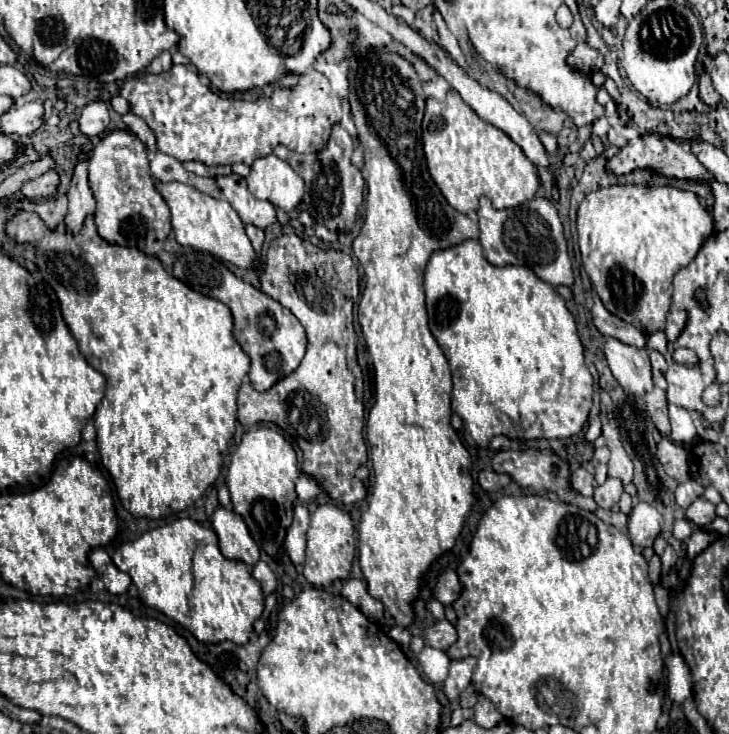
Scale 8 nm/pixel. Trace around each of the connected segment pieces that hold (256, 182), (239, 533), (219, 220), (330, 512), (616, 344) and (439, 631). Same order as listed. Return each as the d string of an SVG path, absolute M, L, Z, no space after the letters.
M270 154L268 158L258 158L252 164L252 172L246 178L248 190L260 198L268 200L284 212L296 210L304 196L304 180L288 166L288 162Z
M220 506L212 516L212 530L218 536L220 552L228 560L240 560L246 566L254 566L260 560L260 550L252 542L252 536L248 534L244 520L232 510Z
M156 182L156 190L164 198L170 208L170 222L176 234L176 240L182 246L190 246L202 252L210 252L226 262L232 262L240 268L248 268L254 262L254 248L244 234L244 222L232 210L232 206L224 200L216 200L212 196L200 194L188 184L182 182Z
M334 504L318 506L312 514L310 530L308 530L308 546L306 546L306 562L304 562L304 576L316 588L330 586L334 580L344 580L350 574L352 560L356 554L356 538L354 538L354 524L348 512Z
M606 338L603 354L620 386L632 396L644 396L652 390L652 366L646 350L628 346L616 338Z
M438 620L436 624L428 626L422 634L424 642L432 648L446 650L452 642L456 642L456 628L448 620Z

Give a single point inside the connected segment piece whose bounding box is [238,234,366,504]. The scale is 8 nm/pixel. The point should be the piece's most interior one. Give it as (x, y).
(319, 405)

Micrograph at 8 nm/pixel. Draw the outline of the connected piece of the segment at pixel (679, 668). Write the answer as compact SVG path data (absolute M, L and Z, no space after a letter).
M668 656L665 659L667 674L668 696L674 702L681 704L684 700L692 697L691 672L682 656Z

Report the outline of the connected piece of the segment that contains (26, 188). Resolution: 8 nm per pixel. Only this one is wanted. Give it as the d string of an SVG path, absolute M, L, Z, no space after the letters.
M46 172L46 174L42 174L42 176L34 178L34 180L24 182L24 186L22 186L20 192L28 200L34 200L34 198L48 198L56 190L58 190L58 176L54 172Z

